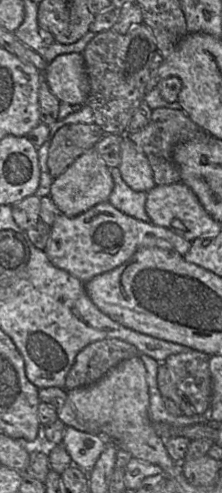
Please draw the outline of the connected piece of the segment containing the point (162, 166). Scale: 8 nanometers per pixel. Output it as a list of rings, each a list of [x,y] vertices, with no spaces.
[[[156,108],[152,110],[149,123],[136,132],[127,132],[126,136],[142,149],[146,155],[156,185],[169,185],[181,181],[180,171],[173,159],[176,145],[190,141],[205,132],[195,124],[181,109]]]

